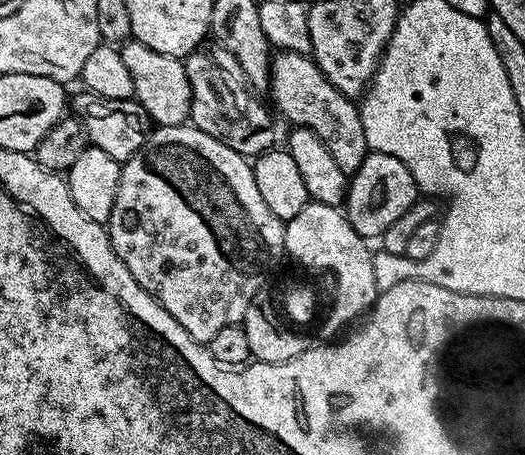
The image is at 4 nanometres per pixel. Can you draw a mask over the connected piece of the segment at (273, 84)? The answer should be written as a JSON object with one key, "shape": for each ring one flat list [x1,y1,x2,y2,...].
{"shape":[[289,50,279,51,268,68,268,90,270,95,272,94,273,103,271,102,271,105,274,110,274,105,276,105,275,113,277,115,280,113,286,121,293,122,291,124,293,127,312,130,314,136,318,136,318,140,322,140,322,144,330,148,330,156,334,156,334,161,338,164,338,168,342,168,344,174,351,176,358,168,362,168,362,160,366,160,370,151,366,144,366,128,362,128,359,105,342,92,338,92,338,88,334,88,330,80,326,80,326,76,320,71,318,64,311,56]]}

